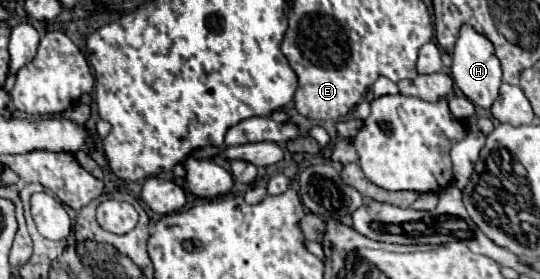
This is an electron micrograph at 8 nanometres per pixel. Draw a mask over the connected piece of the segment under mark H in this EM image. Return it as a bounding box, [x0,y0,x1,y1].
[450,25,502,109]

